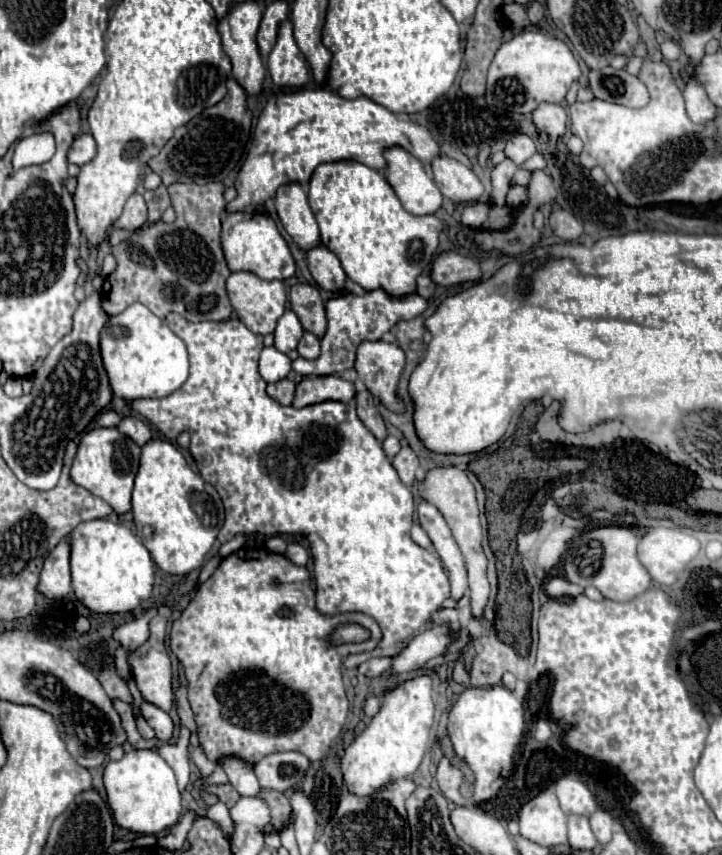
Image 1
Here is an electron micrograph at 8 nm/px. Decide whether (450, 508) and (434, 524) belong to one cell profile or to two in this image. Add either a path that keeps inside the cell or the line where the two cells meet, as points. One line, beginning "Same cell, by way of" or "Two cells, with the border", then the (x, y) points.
Two cells, with the border (419, 500), (425, 500), (435, 505), (445, 518), (449, 529), (451, 529), (451, 533), (457, 545), (459, 545), (465, 560), (468, 573), (467, 593)

